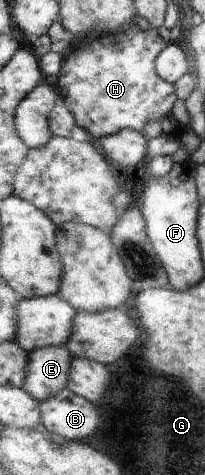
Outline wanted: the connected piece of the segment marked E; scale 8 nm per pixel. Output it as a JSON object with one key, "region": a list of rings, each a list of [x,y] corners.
{"region":[[[67,345],[45,347],[31,353],[28,380],[24,389],[39,402],[49,401],[68,389],[75,357]]]}

